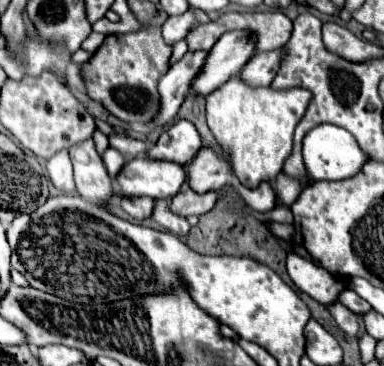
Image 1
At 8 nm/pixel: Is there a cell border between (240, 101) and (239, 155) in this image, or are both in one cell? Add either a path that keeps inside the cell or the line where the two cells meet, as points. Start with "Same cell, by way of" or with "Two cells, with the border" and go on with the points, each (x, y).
Same cell, by way of (238, 115)

